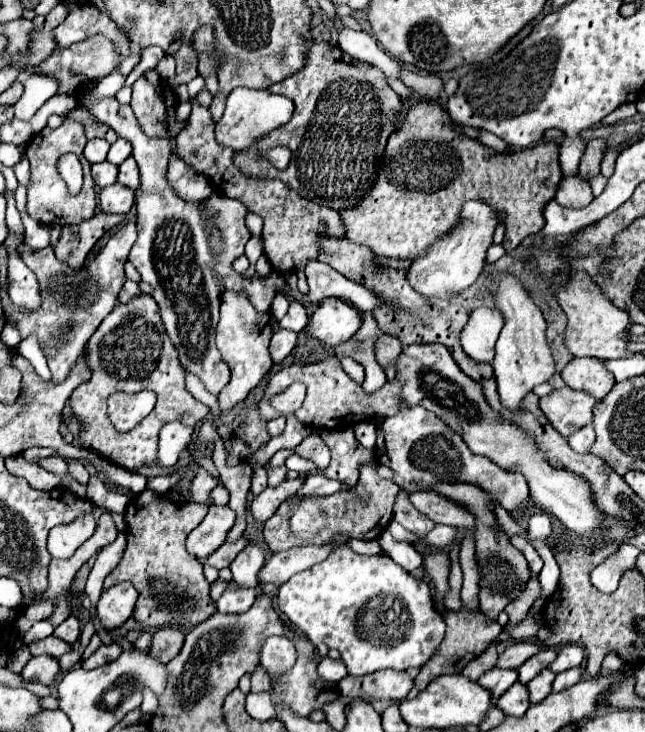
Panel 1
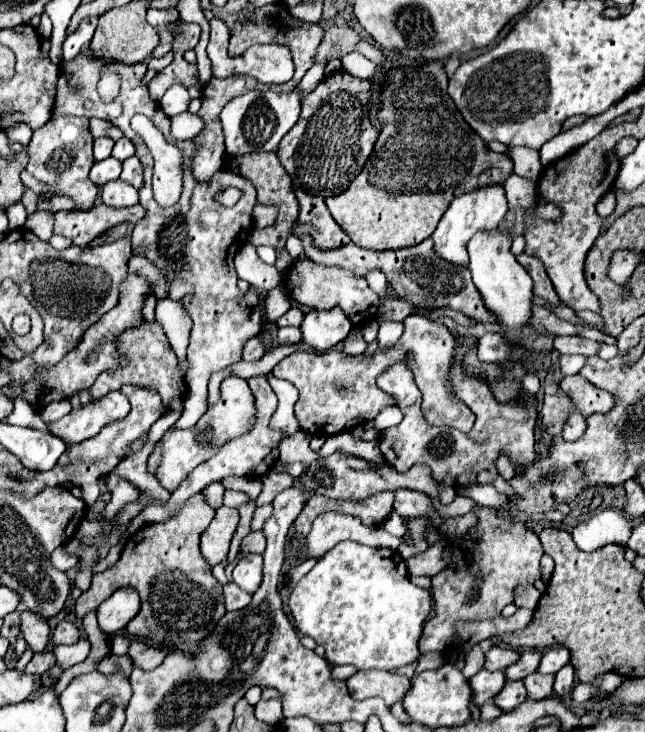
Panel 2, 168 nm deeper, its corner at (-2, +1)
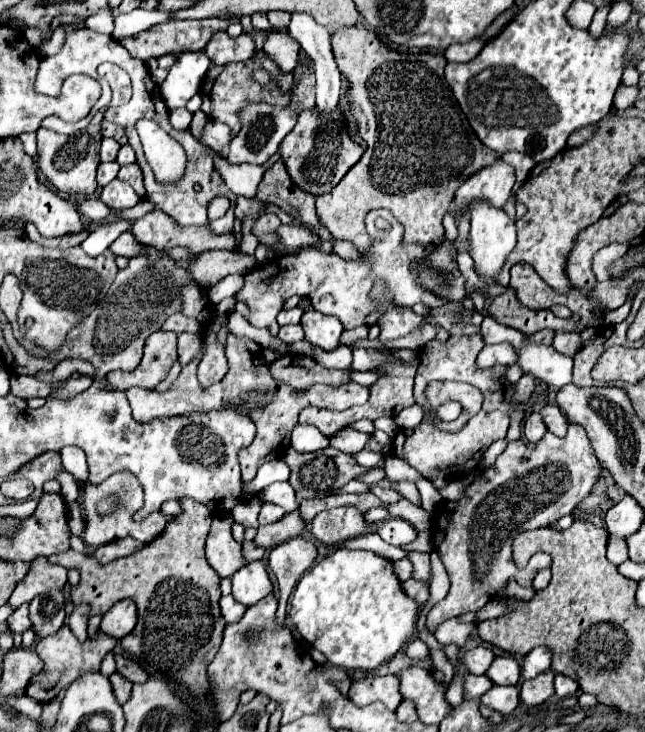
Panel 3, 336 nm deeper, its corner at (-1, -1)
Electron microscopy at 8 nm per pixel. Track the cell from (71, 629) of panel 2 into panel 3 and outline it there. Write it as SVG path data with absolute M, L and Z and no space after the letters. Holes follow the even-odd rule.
M64 624L54 636L44 638L44 640L40 640L40 642L36 644L36 652L38 652L38 656L42 658L44 667L42 668L42 672L36 674L36 676L30 680L30 684L28 684L28 688L26 688L26 694L28 694L30 698L34 698L36 702L42 702L42 704L46 704L46 702L58 698L60 692L62 692L70 682L74 682L78 676L82 676L84 672L100 671L103 658L107 653L114 650L116 642L118 642L118 640L114 640L114 638L98 630L95 639L91 640L88 638L86 642L80 643L78 642L78 638L72 634L72 630L68 628L68 624Z

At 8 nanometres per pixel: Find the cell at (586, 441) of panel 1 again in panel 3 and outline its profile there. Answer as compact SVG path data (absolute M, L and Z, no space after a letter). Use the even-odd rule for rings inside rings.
M552 404L542 406L540 416L542 416L546 428L548 428L552 434L556 434L556 436L564 436L564 434L566 434L568 420L566 420L566 416L562 414L562 410L560 410L558 406L552 406Z

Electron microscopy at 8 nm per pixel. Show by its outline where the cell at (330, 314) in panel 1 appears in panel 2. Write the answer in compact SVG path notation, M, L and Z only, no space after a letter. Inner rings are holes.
M339 308L311 310L301 324L301 334L303 342L307 342L311 348L319 352L325 352L343 342L351 328L353 324L349 316Z

